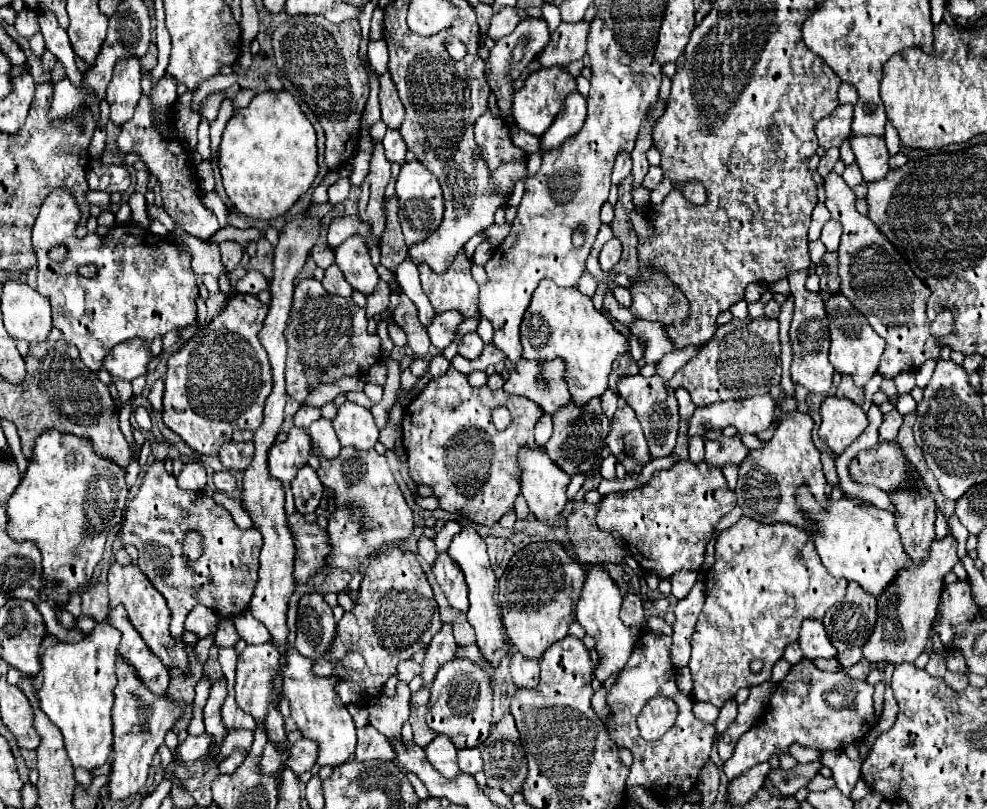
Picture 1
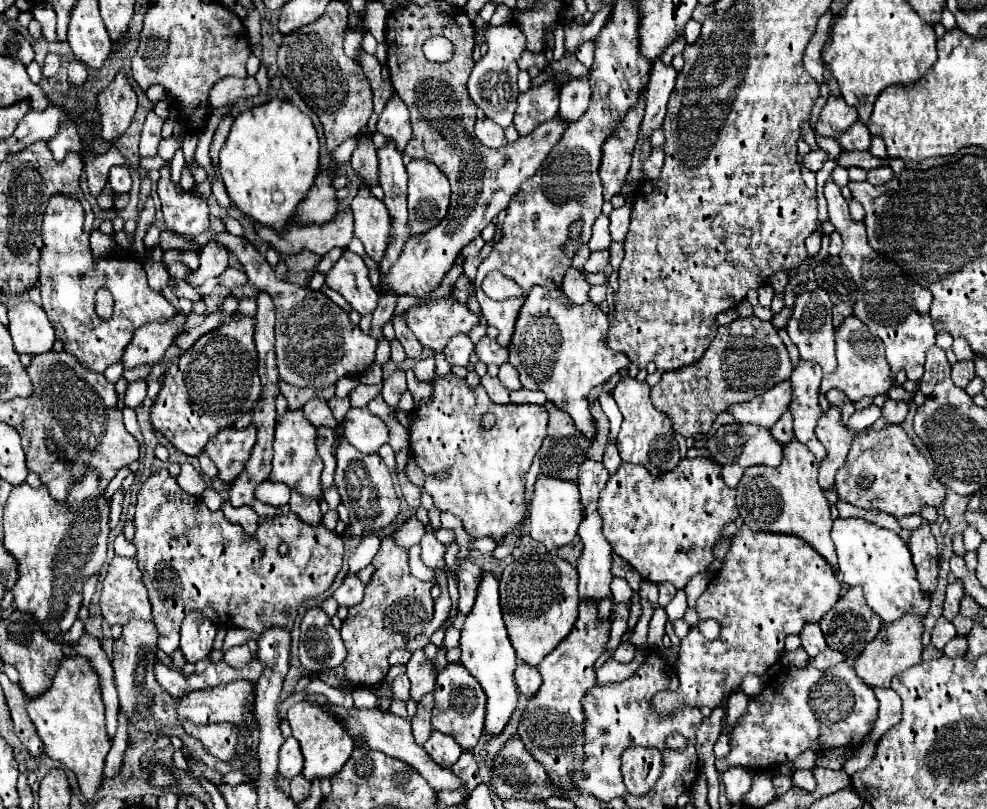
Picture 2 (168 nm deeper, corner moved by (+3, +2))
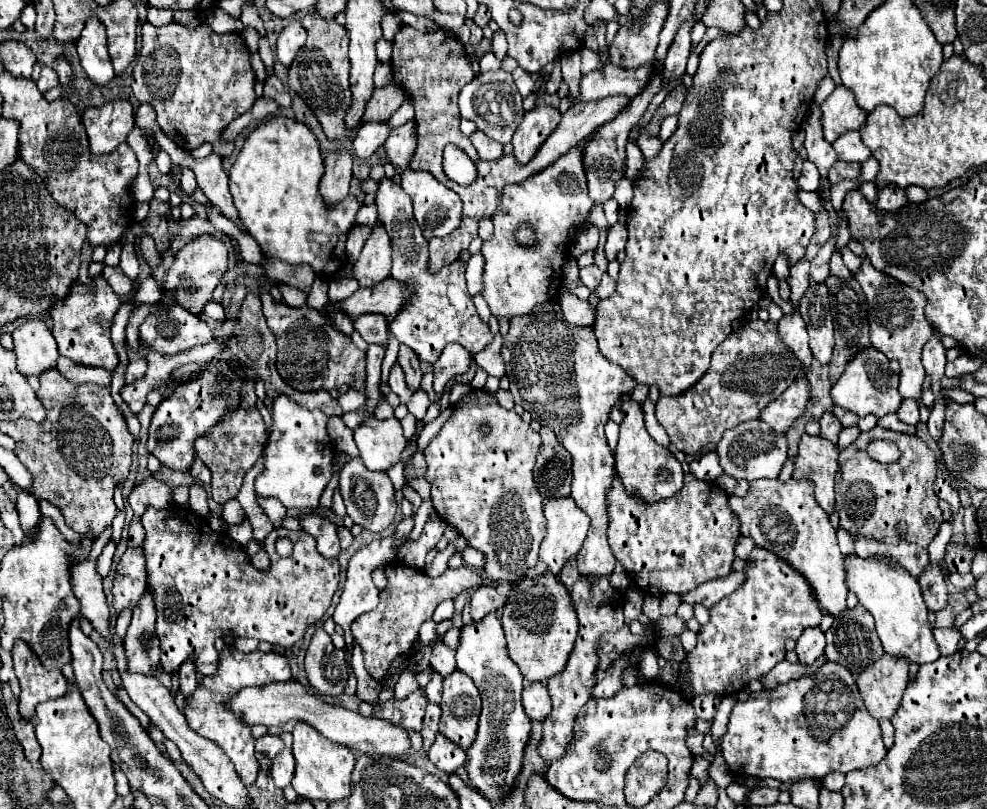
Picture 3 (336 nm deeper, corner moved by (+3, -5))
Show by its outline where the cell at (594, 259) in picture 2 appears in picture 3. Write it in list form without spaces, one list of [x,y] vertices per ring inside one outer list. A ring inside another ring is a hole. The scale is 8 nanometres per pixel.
[[[595,265],[583,267],[583,269],[579,271],[579,277],[581,277],[581,281],[585,283],[585,287],[587,287],[589,291],[595,291],[597,285],[601,283],[601,271],[599,271]]]

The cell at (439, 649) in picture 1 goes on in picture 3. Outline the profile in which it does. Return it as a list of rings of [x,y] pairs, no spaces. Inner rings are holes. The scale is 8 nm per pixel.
[[[419,689],[417,693],[411,693],[405,699],[389,700],[381,704],[381,707],[371,707],[369,703],[361,703],[359,709],[365,717],[375,715],[395,727],[403,727],[407,733],[413,733],[413,731],[421,731],[425,705],[427,705],[427,699]]]

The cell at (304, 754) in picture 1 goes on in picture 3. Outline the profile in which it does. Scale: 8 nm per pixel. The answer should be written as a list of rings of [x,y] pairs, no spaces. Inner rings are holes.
[[[283,749],[281,753],[277,753],[277,757],[273,759],[273,765],[271,765],[271,777],[273,777],[275,785],[279,789],[287,787],[293,779],[293,771],[295,771],[295,757],[291,755],[289,749]]]

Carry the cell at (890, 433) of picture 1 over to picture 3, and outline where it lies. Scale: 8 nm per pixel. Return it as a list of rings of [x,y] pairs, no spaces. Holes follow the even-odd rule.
[[[903,399],[899,411],[897,411],[897,417],[903,421],[903,423],[909,423],[909,425],[917,425],[919,423],[919,403],[915,399]]]

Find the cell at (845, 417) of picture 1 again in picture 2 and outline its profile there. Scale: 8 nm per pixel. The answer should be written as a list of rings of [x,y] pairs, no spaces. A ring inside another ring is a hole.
[[[829,406],[829,410],[821,416],[815,428],[815,436],[827,448],[827,458],[825,462],[821,462],[821,468],[819,468],[819,486],[827,490],[827,488],[833,488],[835,474],[845,464],[847,452],[857,432],[843,424],[841,410],[837,406]]]

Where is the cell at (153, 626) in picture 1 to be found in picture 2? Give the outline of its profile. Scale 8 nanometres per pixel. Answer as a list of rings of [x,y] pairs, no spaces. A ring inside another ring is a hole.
[[[113,558],[109,568],[107,568],[107,576],[103,580],[103,590],[101,590],[101,600],[99,600],[103,618],[107,620],[109,626],[113,624],[127,624],[129,620],[141,618],[145,622],[155,622],[153,620],[153,610],[149,604],[149,596],[147,596],[147,588],[141,580],[141,572],[137,568],[137,560],[135,558]]]

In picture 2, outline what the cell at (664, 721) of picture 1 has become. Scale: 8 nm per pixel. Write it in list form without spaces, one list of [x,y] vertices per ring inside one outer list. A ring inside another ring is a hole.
[[[743,524],[743,526],[731,536],[731,546],[729,546],[729,552],[727,552],[727,556],[725,556],[725,560],[723,560],[721,570],[713,576],[713,580],[709,582],[707,590],[699,596],[699,600],[697,600],[697,604],[695,604],[695,610],[697,610],[697,614],[699,614],[699,620],[707,620],[707,618],[717,620],[717,622],[721,624],[721,634],[719,634],[719,638],[715,638],[715,640],[707,640],[707,638],[697,630],[697,626],[691,626],[689,634],[681,640],[681,646],[679,646],[679,660],[677,660],[677,664],[675,664],[675,672],[677,672],[677,676],[679,676],[681,686],[679,686],[677,692],[662,691],[653,696],[653,700],[651,700],[653,712],[655,712],[657,716],[667,716],[667,714],[671,714],[673,710],[681,710],[681,708],[685,708],[685,706],[691,706],[691,708],[701,708],[701,706],[717,708],[721,702],[725,702],[725,700],[729,698],[731,692],[735,692],[735,690],[739,688],[741,680],[743,680],[749,672],[761,676],[761,674],[765,674],[765,672],[781,658],[781,654],[783,654],[783,644],[785,644],[785,638],[787,638],[789,634],[799,634],[805,622],[819,622],[819,620],[823,618],[823,614],[829,612],[829,608],[835,606],[835,602],[839,600],[839,590],[841,590],[841,584],[839,584],[839,580],[837,580],[833,568],[829,566],[829,562],[827,562],[821,554],[817,554],[805,540],[801,540],[799,536],[793,536],[793,534],[753,532],[749,526]]]

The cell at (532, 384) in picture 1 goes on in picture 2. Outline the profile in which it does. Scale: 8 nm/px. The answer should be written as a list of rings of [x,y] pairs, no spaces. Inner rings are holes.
[[[483,336],[483,338],[477,342],[475,352],[477,352],[479,360],[485,362],[485,364],[497,364],[497,366],[501,366],[501,364],[505,364],[505,362],[509,360],[507,348],[499,346],[495,340],[491,340],[491,338],[487,338],[487,336]]]

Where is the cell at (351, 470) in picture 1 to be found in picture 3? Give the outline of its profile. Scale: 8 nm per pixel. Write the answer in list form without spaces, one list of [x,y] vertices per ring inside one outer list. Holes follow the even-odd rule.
[[[355,457],[343,467],[339,485],[341,485],[343,501],[347,505],[347,515],[355,523],[359,523],[361,527],[365,527],[367,531],[373,531],[373,533],[379,533],[391,525],[395,511],[397,511],[397,503],[395,503],[393,485],[391,485],[391,479],[387,473],[369,471],[367,467],[363,467],[363,461],[359,457]]]

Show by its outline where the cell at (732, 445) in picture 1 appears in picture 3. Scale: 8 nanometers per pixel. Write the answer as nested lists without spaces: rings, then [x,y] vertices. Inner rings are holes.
[[[751,419],[741,423],[739,427],[727,431],[723,439],[717,443],[719,465],[723,467],[723,471],[735,479],[745,479],[745,481],[777,477],[787,459],[787,449],[789,445],[785,433],[771,431],[771,427],[761,419]]]

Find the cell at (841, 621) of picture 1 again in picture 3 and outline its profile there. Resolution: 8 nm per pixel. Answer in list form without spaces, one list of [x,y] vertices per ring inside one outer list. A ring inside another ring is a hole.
[[[857,605],[855,609],[847,609],[843,611],[843,615],[837,615],[833,627],[825,633],[825,637],[827,637],[827,647],[825,647],[827,659],[847,667],[853,675],[859,675],[865,667],[881,659],[881,655],[885,653],[875,631],[875,621],[863,605]]]

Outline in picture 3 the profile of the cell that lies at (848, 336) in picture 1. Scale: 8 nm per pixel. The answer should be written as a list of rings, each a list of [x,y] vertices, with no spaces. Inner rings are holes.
[[[869,347],[867,351],[861,351],[855,357],[855,361],[847,365],[845,375],[831,387],[831,397],[835,405],[847,411],[853,411],[859,417],[865,417],[865,415],[883,417],[883,415],[895,413],[903,401],[903,397],[897,391],[897,385],[899,385],[899,375],[889,369],[889,359],[881,351]]]

